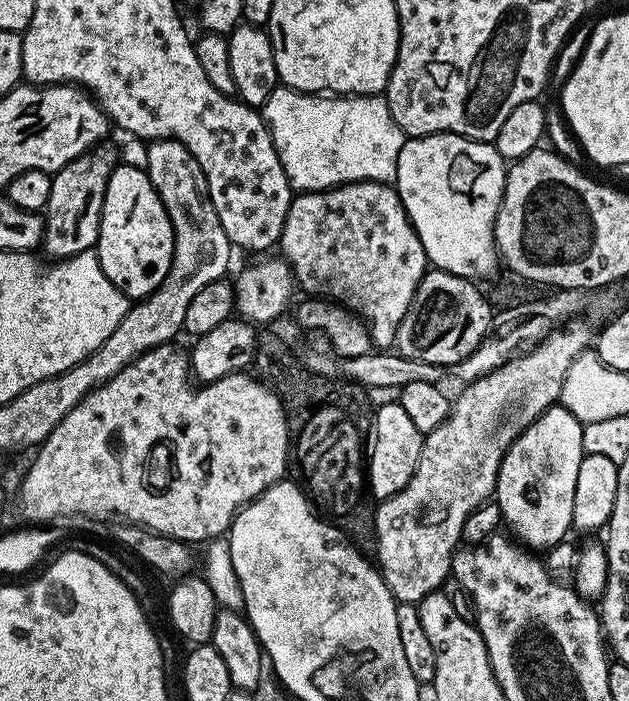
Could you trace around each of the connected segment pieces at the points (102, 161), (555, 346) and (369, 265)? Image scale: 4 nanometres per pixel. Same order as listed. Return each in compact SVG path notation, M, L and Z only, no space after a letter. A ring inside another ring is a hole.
M101 142L88 149L66 166L62 166L52 176L50 198L44 216L44 238L42 252L57 261L68 260L95 249L96 239L100 237L102 206L106 198L106 186L110 174L118 163L118 152L108 142Z
M569 323L567 326L561 326L555 332L551 332L546 339L540 341L539 344L532 345L531 348L523 351L518 356L512 357L502 366L498 366L498 370L494 370L490 374L486 374L482 378L478 378L472 384L463 385L459 390L460 397L453 399L450 404L448 419L442 423L434 431L424 436L424 445L422 446L422 454L418 466L414 470L414 474L410 478L410 482L398 494L394 494L388 500L379 501L380 509L374 512L376 522L376 551L375 555L380 556L378 559L378 567L388 584L388 589L392 591L392 595L402 604L419 605L422 598L426 598L434 591L441 587L440 584L445 579L449 579L452 570L452 555L456 552L458 545L461 543L460 535L462 534L462 526L466 522L466 518L470 518L470 514L478 506L482 506L488 500L493 499L496 490L496 479L498 478L498 470L502 466L502 458L508 452L508 447L516 441L521 432L524 432L532 425L532 423L541 416L547 408L553 407L559 401L562 394L562 382L566 382L566 370L570 370L570 366L574 362L574 358L578 358L593 343L594 332L591 332L584 324Z
M373 180L342 184L339 188L325 188L322 192L301 192L293 195L290 202L290 210L286 214L286 222L282 226L278 248L282 253L283 259L287 260L288 265L292 267L292 275L296 277L299 291L301 293L304 291L304 294L312 298L320 297L334 300L337 304L342 304L352 312L355 312L368 325L368 333L372 336L372 343L380 350L388 350L395 345L398 326L402 322L410 302L416 297L416 291L422 282L424 273L429 271L430 268L428 255L424 253L422 242L406 214L404 203L400 201L400 196L396 193L395 187L392 184L383 184Z

